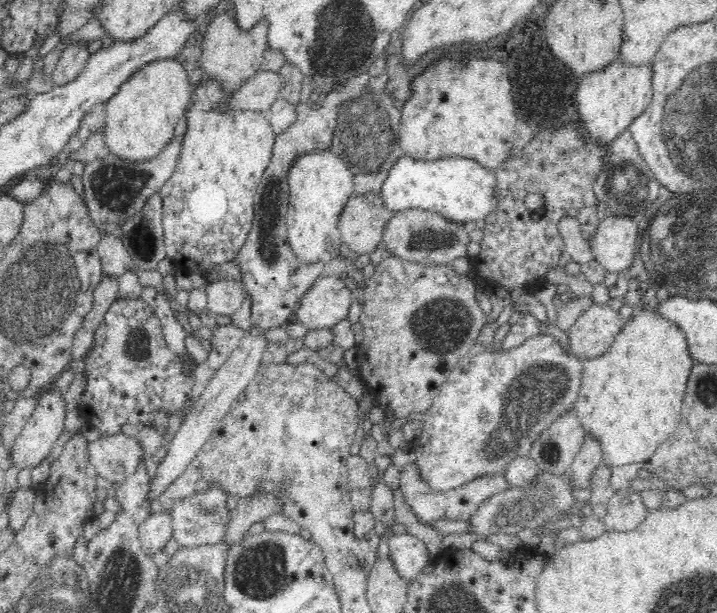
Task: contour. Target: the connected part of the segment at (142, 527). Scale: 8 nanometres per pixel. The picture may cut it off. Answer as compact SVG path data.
M170 511L149 515L139 524L139 539L149 552L163 550L173 536Z

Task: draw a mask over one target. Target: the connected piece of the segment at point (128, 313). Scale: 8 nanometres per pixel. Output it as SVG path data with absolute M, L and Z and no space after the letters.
M117 297L94 331L94 350L85 359L85 392L77 408L84 423L95 427L102 437L106 437L125 433L126 425L151 426L160 410L167 413L181 410L194 386L195 377L184 371L185 364L181 358L168 351L162 323L143 297L131 300Z

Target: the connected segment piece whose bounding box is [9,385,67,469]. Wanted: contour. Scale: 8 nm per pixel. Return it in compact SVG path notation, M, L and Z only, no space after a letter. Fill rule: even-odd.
M56 385L43 387L37 395L36 408L30 418L16 437L13 447L9 451L11 464L19 469L33 469L48 456L53 444L60 438L64 431L64 420L66 420L66 403Z

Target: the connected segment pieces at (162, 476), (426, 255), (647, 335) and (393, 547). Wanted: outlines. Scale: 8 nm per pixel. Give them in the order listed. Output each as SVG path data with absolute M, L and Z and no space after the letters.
M251 326L244 332L240 344L209 380L195 402L191 413L182 420L179 430L168 443L166 455L157 466L156 477L150 481L149 491L147 492L148 504L152 500L159 499L160 494L184 472L186 466L196 456L196 452L210 438L218 423L239 402L237 400L238 396L245 391L250 381L258 374L258 358L262 358L262 352L266 350L264 331L266 330L263 328Z
M409 209L392 214L385 224L383 241L395 257L422 265L446 266L456 258L468 256L470 238L463 224L446 221L430 210Z
M636 309L633 318L624 324L603 356L582 362L582 386L578 390L574 413L585 436L589 434L600 443L603 463L612 467L649 461L658 444L670 437L680 420L682 394L688 374L695 365L682 329L656 311Z
M408 532L390 535L386 544L389 546L388 557L407 582L414 580L432 560L422 539Z

